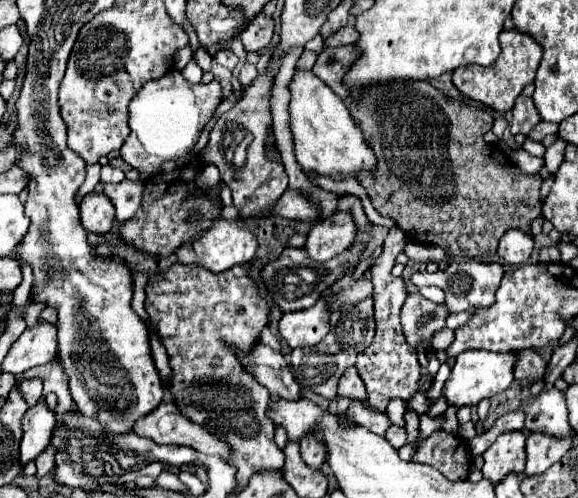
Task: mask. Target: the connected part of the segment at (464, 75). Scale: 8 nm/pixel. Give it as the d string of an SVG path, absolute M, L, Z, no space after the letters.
M514 29L500 33L500 45L502 45L502 53L490 67L480 67L480 65L458 67L452 73L452 83L462 95L484 103L498 113L506 113L514 107L514 101L522 93L522 89L534 81L538 63L542 59L542 47L530 35L518 33Z

